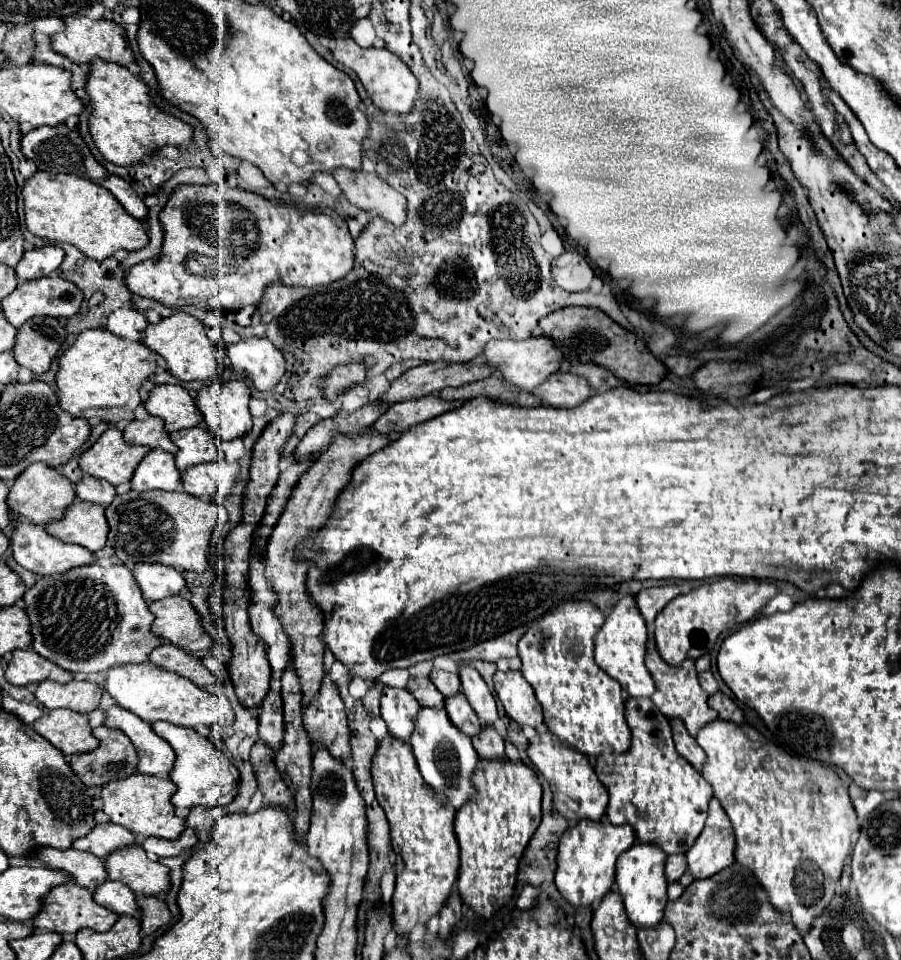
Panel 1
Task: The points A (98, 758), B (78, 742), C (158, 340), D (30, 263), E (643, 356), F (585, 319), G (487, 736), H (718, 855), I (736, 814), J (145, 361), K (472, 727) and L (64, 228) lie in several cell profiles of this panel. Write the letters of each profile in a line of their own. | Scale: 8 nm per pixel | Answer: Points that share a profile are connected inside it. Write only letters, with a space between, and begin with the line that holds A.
A
B
C
D
E F
G
H
I
J
K
L

